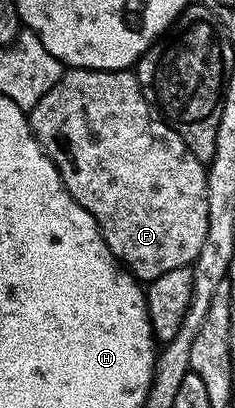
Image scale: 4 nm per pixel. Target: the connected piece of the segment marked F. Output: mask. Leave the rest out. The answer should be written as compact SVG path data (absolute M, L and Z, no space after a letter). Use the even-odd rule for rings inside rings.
M67 68L61 79L38 103L29 110L30 130L40 143L43 151L50 156L56 171L60 171L60 179L64 179L64 187L76 199L80 207L84 207L96 219L108 247L115 257L138 278L139 282L149 283L160 279L167 271L176 271L176 267L193 266L200 255L200 247L204 247L204 235L208 235L208 183L206 182L207 166L180 139L180 135L156 112L153 105L146 100L138 85L138 78L130 69L72 69Z

